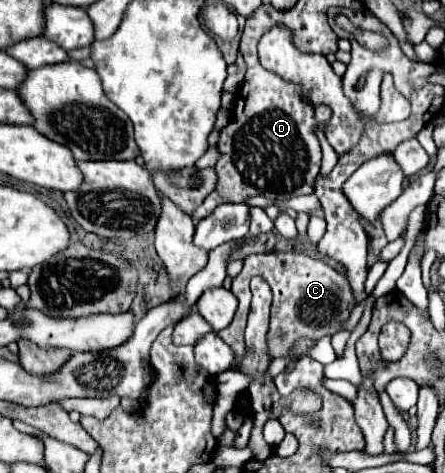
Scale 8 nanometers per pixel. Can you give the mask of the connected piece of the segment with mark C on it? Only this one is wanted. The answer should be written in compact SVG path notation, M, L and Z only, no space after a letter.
M269 252L269 254L251 254L245 258L245 266L239 276L233 280L231 290L237 296L238 307L231 324L217 334L225 340L235 356L237 366L245 356L244 330L250 310L250 280L251 276L261 276L273 290L271 302L271 326L269 326L269 354L273 358L285 356L287 350L299 338L321 338L321 334L335 334L343 320L349 318L353 310L353 294L347 284L347 278L327 266L319 258L311 258L299 252Z

